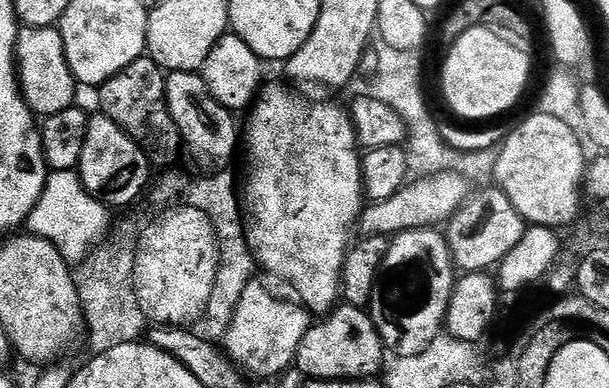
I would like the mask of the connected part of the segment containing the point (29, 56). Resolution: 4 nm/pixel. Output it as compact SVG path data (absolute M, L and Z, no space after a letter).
M60 27L26 28L17 33L17 78L21 82L21 92L29 108L38 117L46 118L59 114L59 110L74 107L79 91L77 79L73 76L67 62L67 50L63 46L63 34Z

